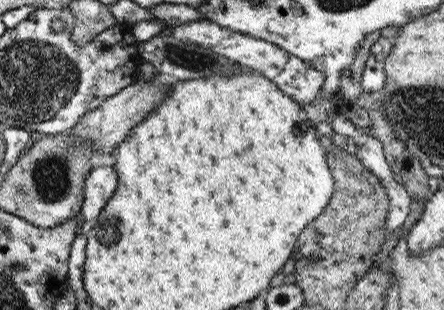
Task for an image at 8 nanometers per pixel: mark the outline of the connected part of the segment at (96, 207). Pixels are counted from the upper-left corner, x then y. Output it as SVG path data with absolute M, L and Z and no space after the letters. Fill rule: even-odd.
M98 166L86 176L80 210L86 220L96 221L116 188L118 188L118 175L113 166Z

